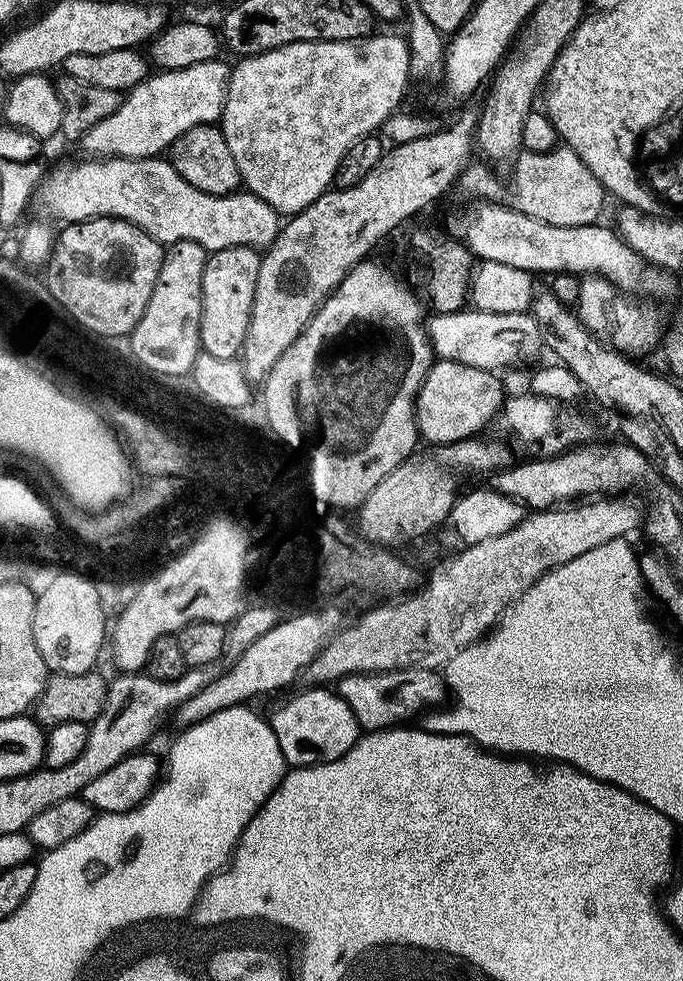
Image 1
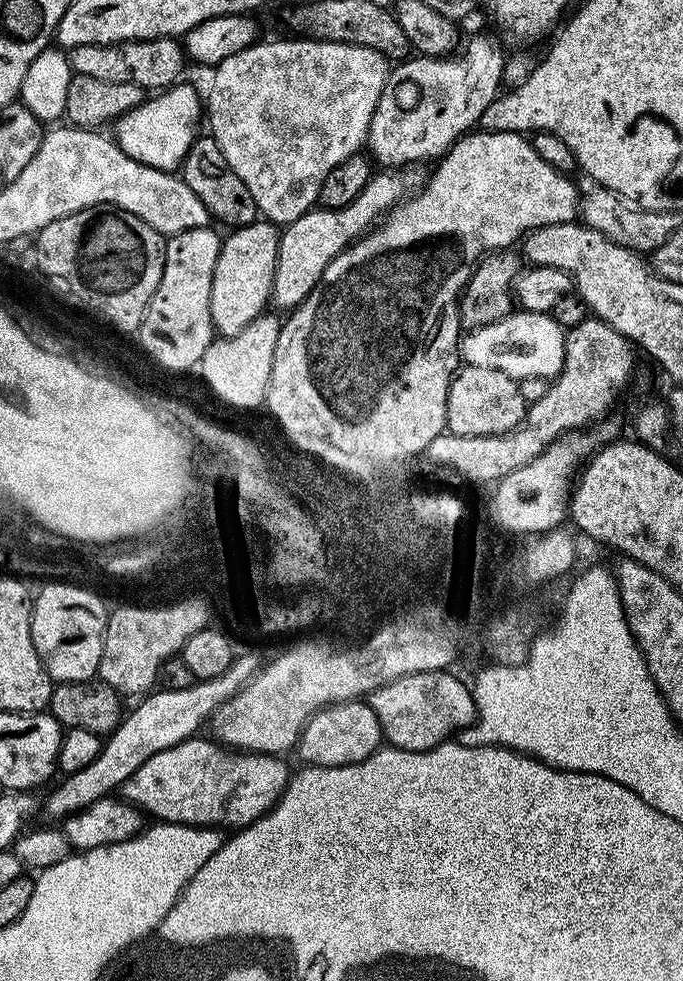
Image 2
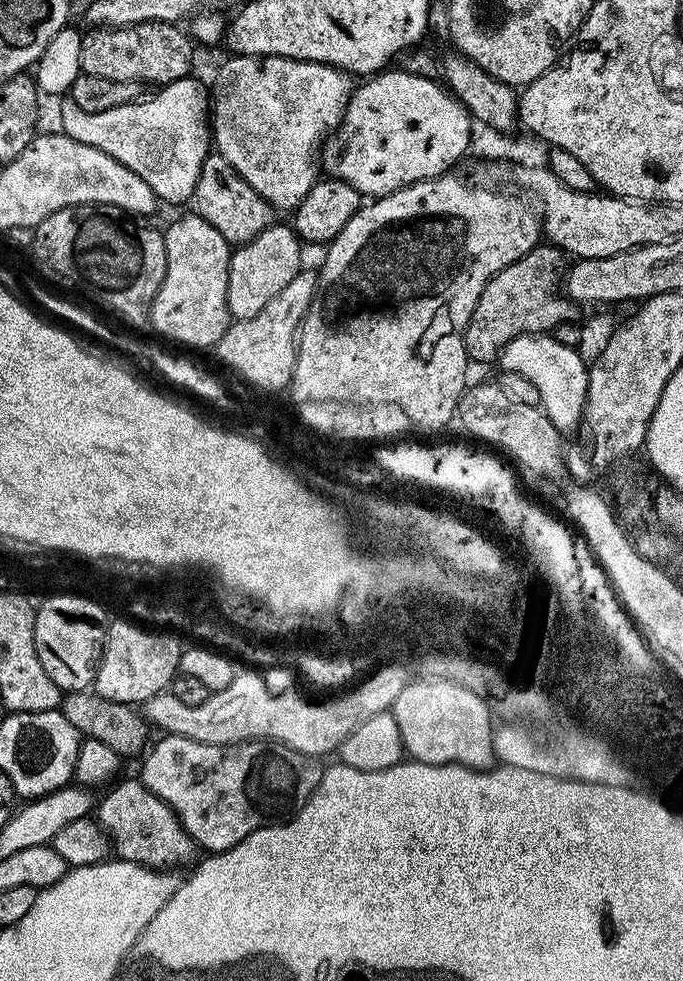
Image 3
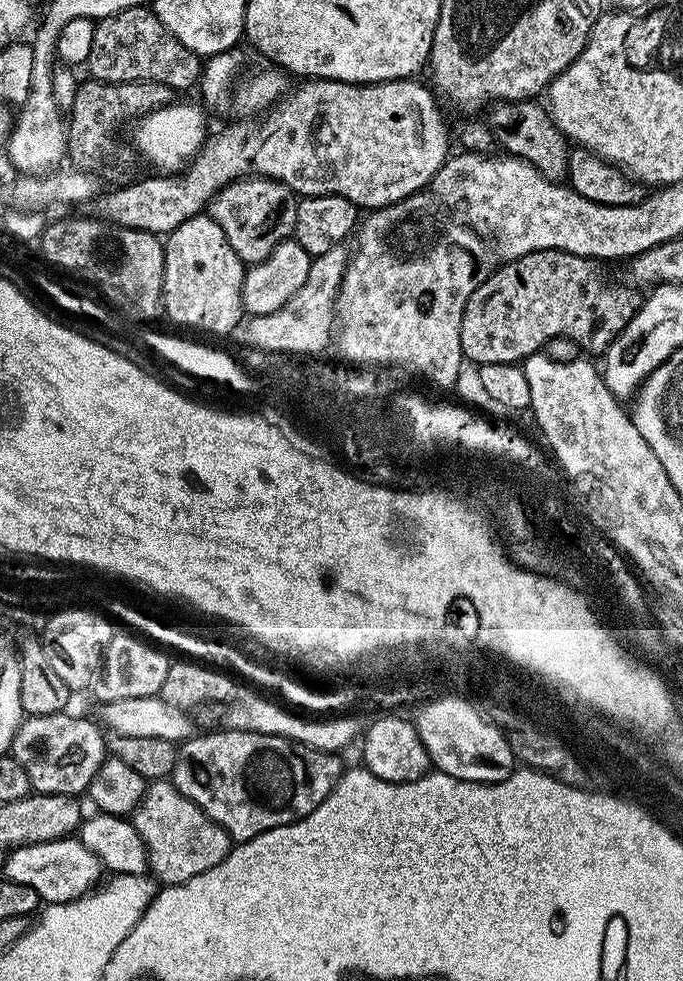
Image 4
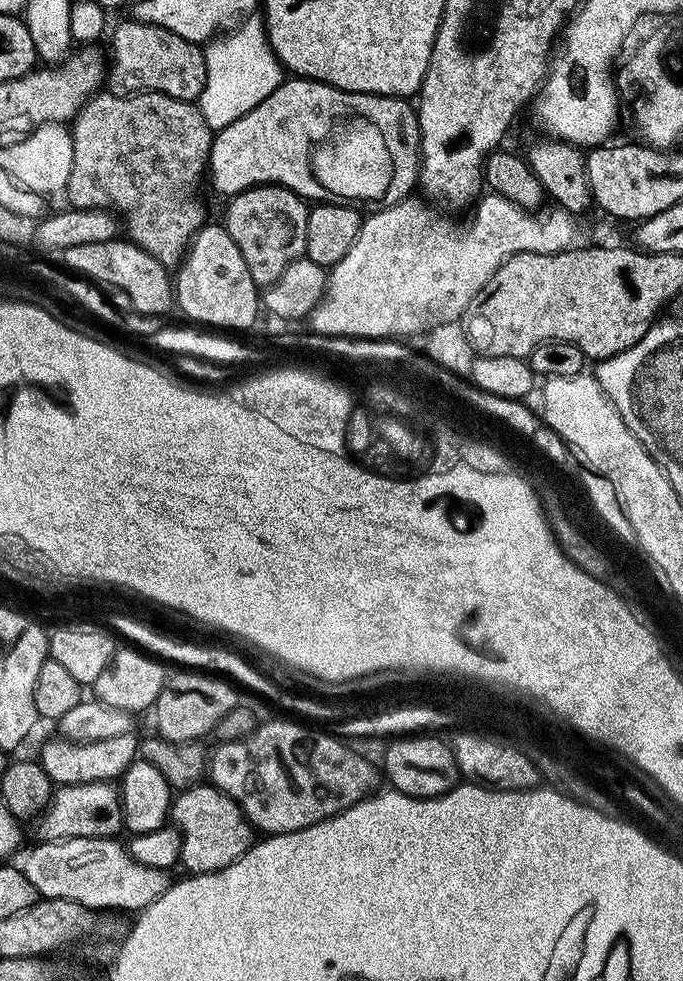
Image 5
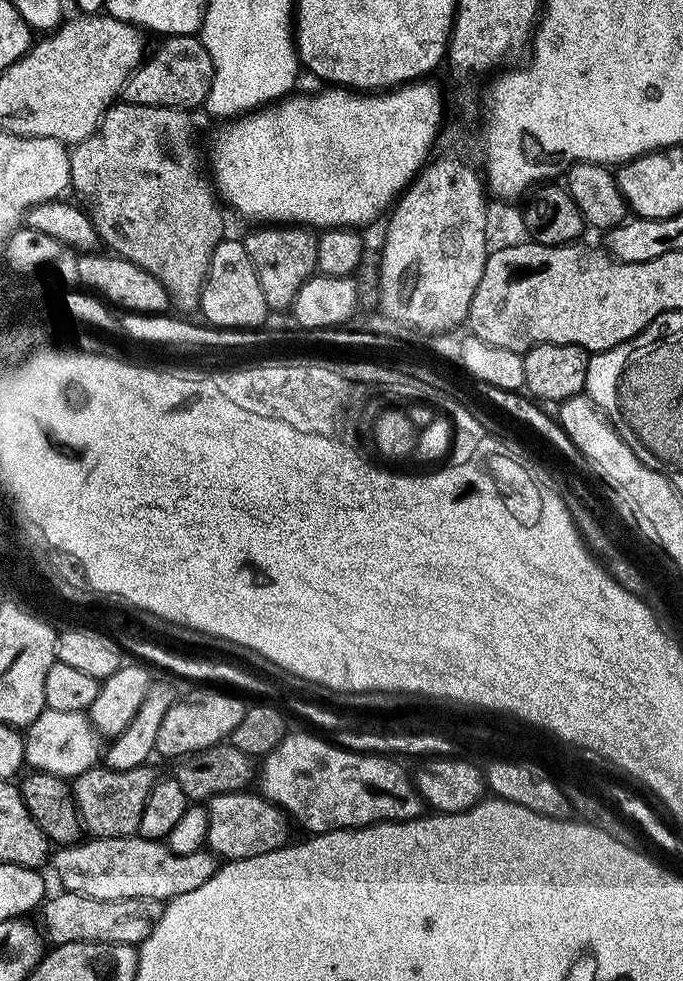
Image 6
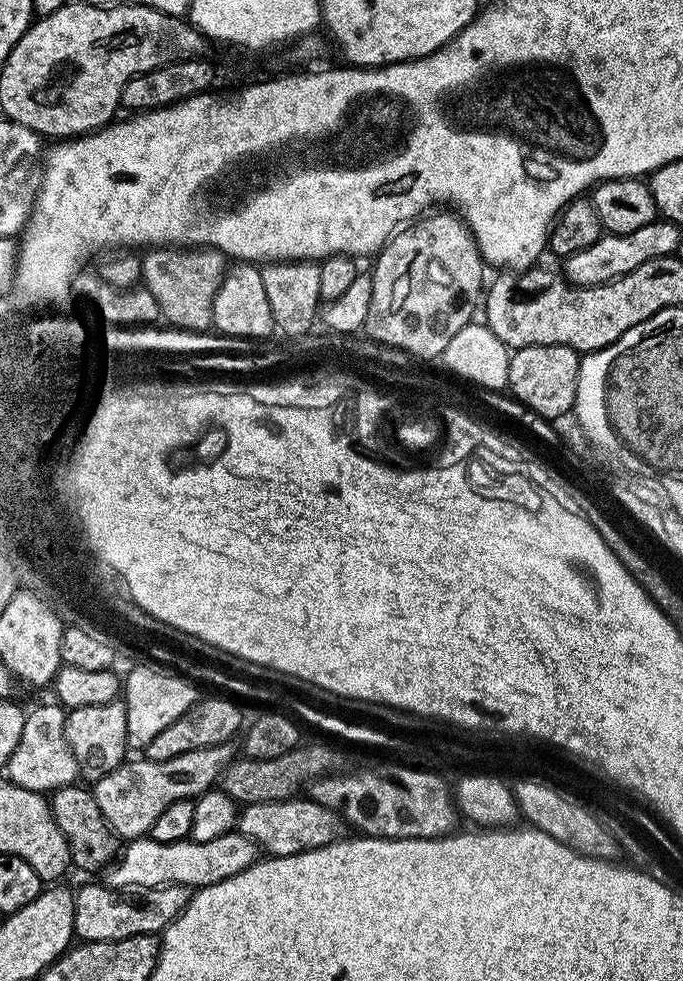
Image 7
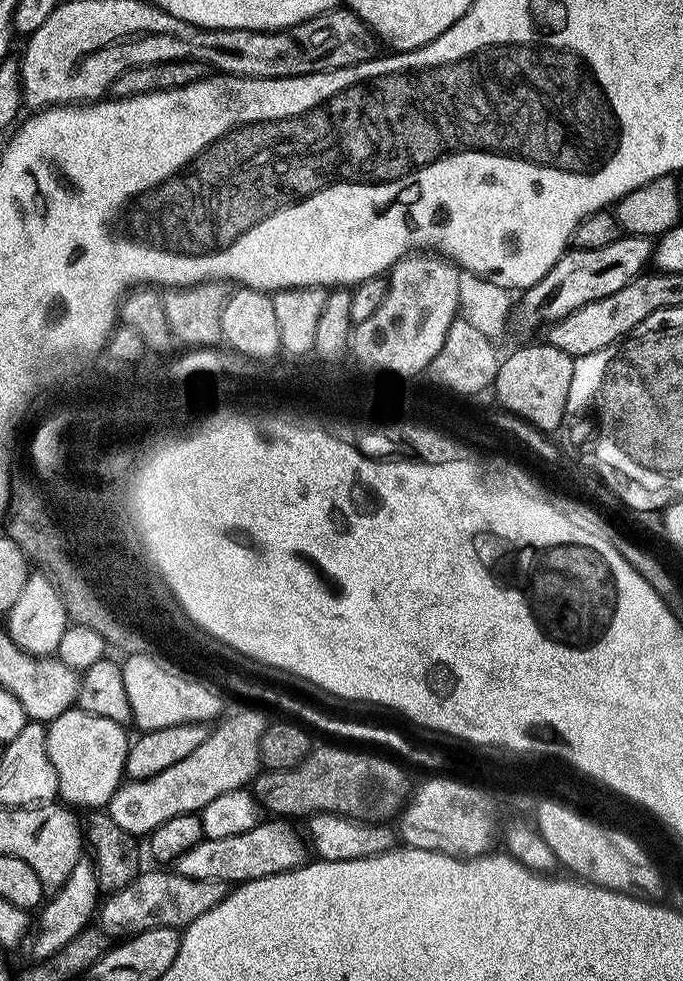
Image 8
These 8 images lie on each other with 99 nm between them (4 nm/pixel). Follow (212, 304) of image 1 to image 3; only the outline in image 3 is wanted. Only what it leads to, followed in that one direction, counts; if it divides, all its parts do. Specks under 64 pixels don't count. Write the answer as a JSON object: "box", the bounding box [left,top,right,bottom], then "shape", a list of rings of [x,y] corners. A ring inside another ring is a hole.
{"box":[227,222,302,320],"shape":[[[280,222],[256,235],[251,242],[239,245],[232,253],[227,276],[227,306],[235,320],[254,318],[274,295],[302,270],[302,244],[291,225]]]}

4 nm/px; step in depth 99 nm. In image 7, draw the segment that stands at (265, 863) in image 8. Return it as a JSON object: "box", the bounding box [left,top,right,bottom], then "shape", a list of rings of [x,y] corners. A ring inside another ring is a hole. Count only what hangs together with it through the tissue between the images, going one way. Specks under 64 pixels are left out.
{"box":[105,830,259,890],"shape":[[[237,830],[226,832],[218,838],[212,838],[207,842],[198,842],[194,839],[179,840],[176,843],[154,842],[150,836],[140,837],[137,840],[129,841],[119,853],[116,861],[113,861],[105,869],[105,885],[113,889],[135,889],[135,888],[159,888],[161,886],[186,885],[193,890],[205,888],[208,885],[216,885],[234,874],[248,869],[255,864],[259,857],[259,849],[251,841]]]}

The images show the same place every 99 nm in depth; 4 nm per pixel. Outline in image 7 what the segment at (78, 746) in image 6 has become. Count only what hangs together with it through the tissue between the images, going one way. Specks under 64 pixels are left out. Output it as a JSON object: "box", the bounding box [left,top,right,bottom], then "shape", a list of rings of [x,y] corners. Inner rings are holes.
{"box":[6,703,77,794],"shape":[[[59,703],[40,704],[24,718],[22,738],[6,766],[7,779],[26,790],[51,794],[58,788],[77,783],[76,759],[66,742],[64,733],[65,709]],[[77,776],[77,777],[76,777]]]}

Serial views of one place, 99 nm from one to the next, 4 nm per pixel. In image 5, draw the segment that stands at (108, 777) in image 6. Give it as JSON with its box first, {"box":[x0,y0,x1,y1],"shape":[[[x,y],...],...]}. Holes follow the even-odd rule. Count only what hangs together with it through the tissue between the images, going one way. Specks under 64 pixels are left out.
{"box":[39,780,124,841],"shape":[[[99,780],[89,784],[66,784],[57,787],[52,793],[52,801],[48,803],[39,817],[41,841],[61,841],[74,838],[98,839],[100,837],[115,837],[116,831],[124,828],[124,805],[120,798],[119,787],[115,783]]]}

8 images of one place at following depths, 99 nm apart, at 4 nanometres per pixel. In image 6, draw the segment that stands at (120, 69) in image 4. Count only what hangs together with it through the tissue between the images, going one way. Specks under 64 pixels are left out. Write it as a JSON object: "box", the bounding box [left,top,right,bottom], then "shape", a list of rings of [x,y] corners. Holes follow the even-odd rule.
{"box":[122,35,214,109],"shape":[[[199,35],[169,36],[159,42],[160,49],[153,56],[151,53],[129,76],[122,93],[123,99],[138,106],[199,109],[205,103],[214,78],[214,64],[206,46],[200,41]]]}

